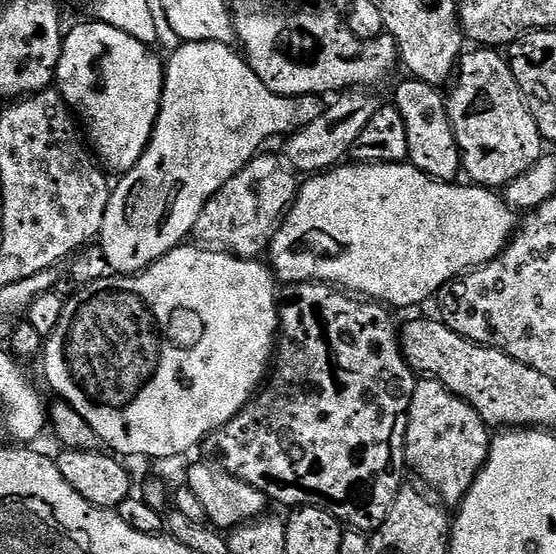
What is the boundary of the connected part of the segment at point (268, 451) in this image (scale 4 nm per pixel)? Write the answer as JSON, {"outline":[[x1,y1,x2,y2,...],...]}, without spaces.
{"outline":[[294,283,286,286,277,308,279,334,275,340,275,366,272,368,271,378,264,384,263,390,254,395,234,419,227,421,221,430,216,432,217,455,221,458,218,459,219,466,239,481,245,481,247,485,259,489,266,500,273,502,274,499,275,502,289,507,288,509,318,507,331,513,331,517,338,519,346,528,366,533,377,531,379,525,387,521,387,513,391,513,391,505,406,482,405,430,411,397,418,381,418,376,410,369,401,352,398,324,393,324,389,315,392,315,390,308,380,303,362,301,327,283]]}

